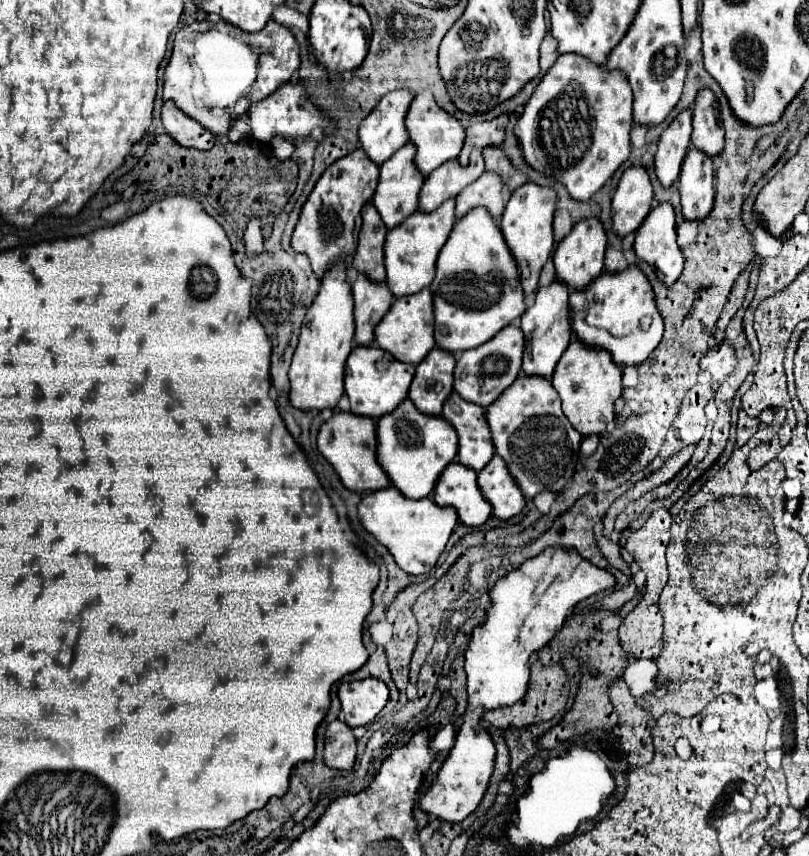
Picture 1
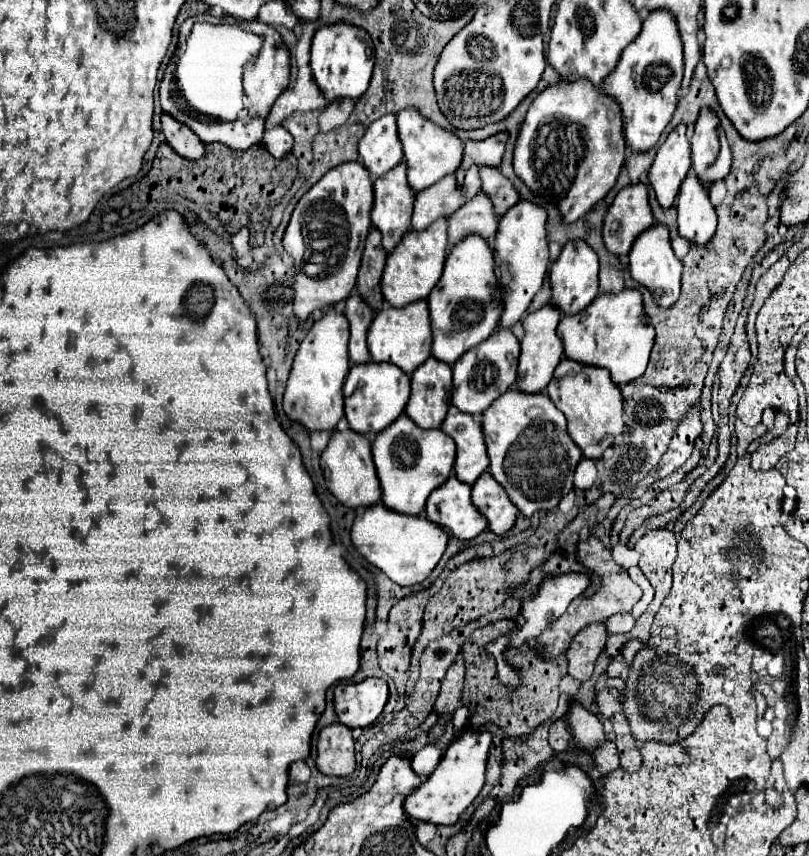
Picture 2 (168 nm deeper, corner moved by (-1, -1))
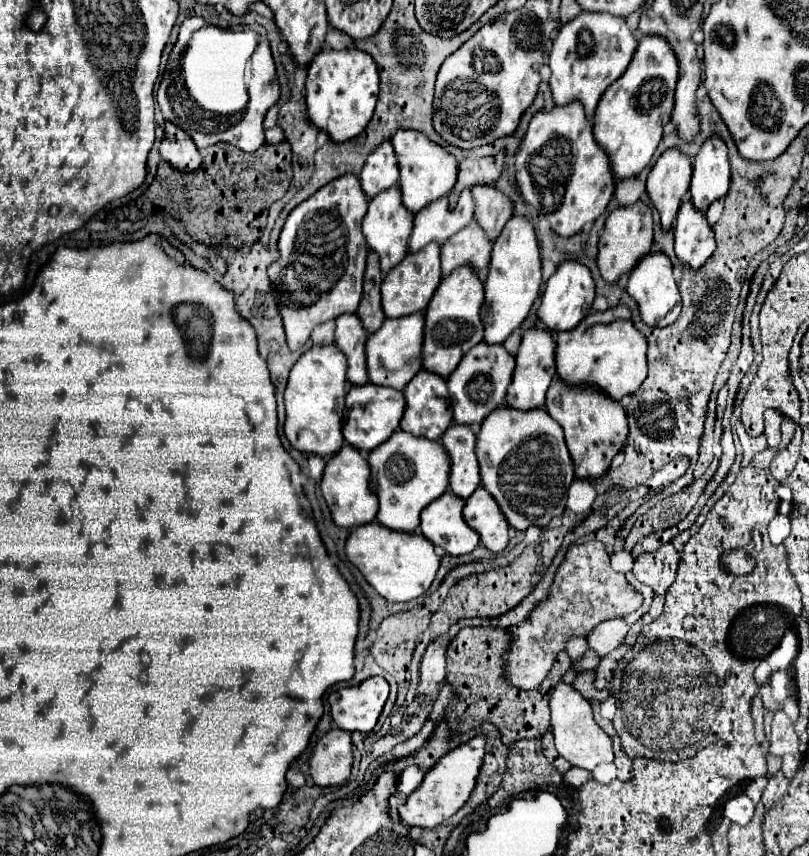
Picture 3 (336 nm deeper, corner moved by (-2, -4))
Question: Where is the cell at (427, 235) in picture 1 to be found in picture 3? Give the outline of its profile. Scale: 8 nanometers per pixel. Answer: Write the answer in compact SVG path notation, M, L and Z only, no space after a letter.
M430 242L416 254L408 254L398 266L394 266L382 282L382 308L388 318L400 318L414 312L426 310L434 290L442 280L440 270L440 244Z

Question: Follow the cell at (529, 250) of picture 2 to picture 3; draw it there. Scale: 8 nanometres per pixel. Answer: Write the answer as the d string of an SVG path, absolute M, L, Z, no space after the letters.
M514 214L500 236L494 240L492 250L492 262L490 272L486 278L486 306L490 306L488 312L488 324L484 330L484 342L488 344L500 344L504 342L528 316L542 284L542 258L540 258L540 244L536 240L534 226L528 218Z

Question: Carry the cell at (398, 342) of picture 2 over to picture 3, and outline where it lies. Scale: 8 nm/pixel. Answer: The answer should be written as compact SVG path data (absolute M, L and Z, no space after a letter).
M416 312L408 318L386 318L384 324L368 336L366 362L370 382L404 390L404 386L422 368L422 342L424 342L424 314Z

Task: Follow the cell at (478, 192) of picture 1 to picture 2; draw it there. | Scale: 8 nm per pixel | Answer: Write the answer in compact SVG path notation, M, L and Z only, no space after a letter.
M479 193L479 195L475 195L475 199L465 203L459 211L455 211L449 217L447 243L449 243L449 247L453 247L469 235L479 235L487 243L491 243L497 233L497 223L499 223L499 219L495 219L491 199L487 199L487 195L483 195L483 193Z

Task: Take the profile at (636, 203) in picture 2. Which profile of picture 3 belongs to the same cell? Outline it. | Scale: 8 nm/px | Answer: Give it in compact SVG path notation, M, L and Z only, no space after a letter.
M638 200L632 206L620 206L606 218L604 234L598 244L598 268L606 282L616 282L622 274L630 272L636 262L650 252L652 246L652 210Z

